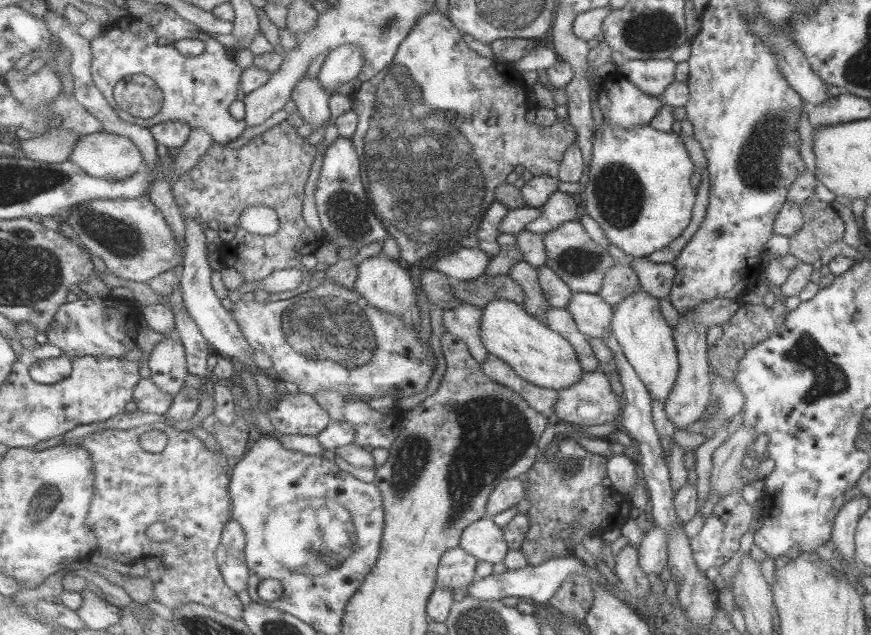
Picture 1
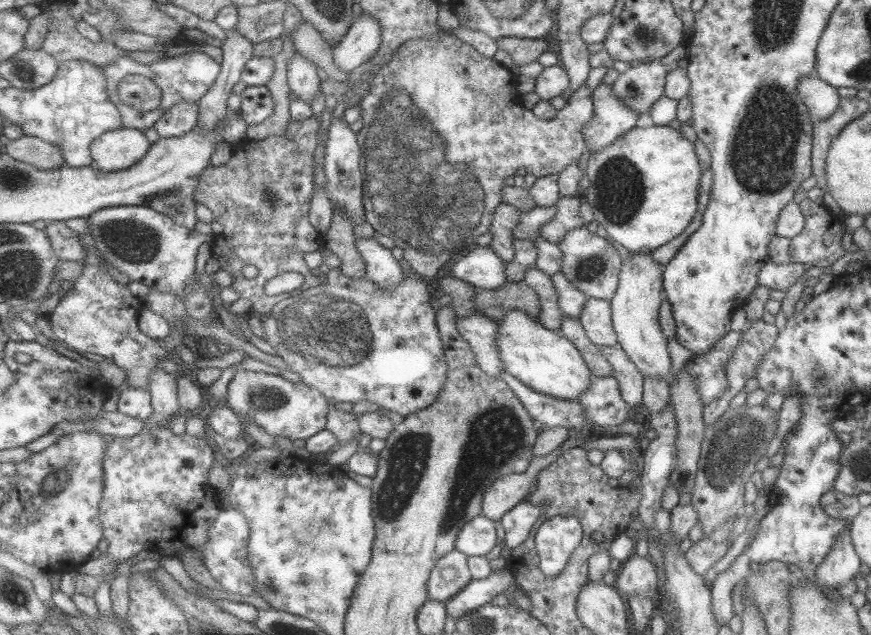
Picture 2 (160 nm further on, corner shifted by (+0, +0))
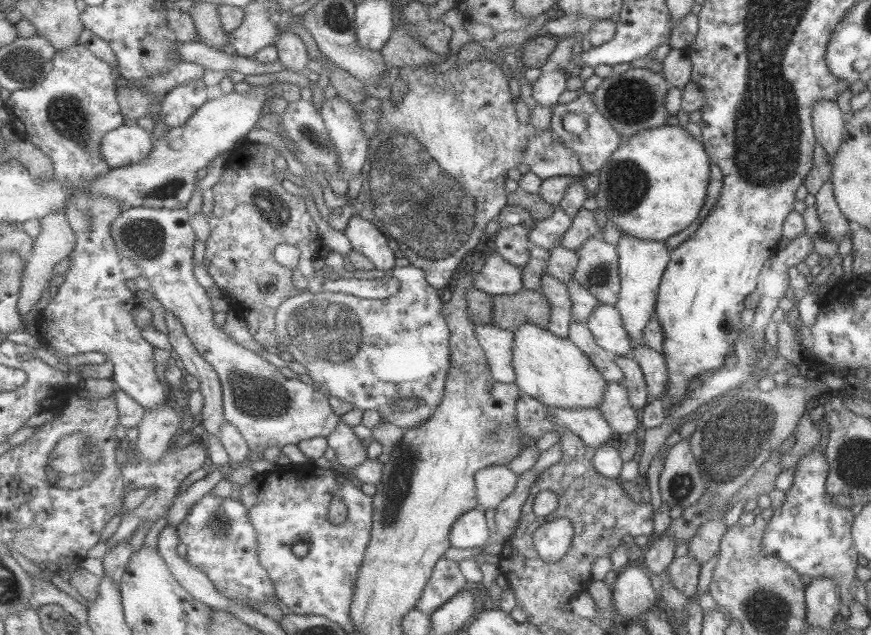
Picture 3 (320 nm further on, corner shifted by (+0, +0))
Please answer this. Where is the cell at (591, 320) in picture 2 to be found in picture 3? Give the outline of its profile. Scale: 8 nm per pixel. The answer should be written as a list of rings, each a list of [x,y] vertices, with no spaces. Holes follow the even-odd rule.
[[[599,303],[589,315],[586,326],[594,342],[611,356],[631,355],[627,332],[614,306]]]

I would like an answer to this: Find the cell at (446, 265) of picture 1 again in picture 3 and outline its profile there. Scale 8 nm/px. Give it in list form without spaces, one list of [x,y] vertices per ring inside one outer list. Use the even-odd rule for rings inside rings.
[[[498,250],[484,257],[485,266],[473,279],[475,288],[493,296],[517,294],[525,289],[521,267],[507,262]]]

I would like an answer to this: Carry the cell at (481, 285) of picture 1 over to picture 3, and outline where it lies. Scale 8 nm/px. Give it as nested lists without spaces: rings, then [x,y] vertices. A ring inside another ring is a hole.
[[[523,289],[517,294],[494,296],[494,324],[504,330],[517,333],[523,324],[530,322],[543,329],[549,329],[552,319],[551,301],[541,291]]]

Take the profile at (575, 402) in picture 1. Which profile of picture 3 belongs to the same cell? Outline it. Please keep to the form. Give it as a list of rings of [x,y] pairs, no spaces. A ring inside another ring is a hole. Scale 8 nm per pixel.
[[[609,382],[604,399],[599,404],[599,412],[604,414],[616,437],[623,438],[637,430],[639,418],[628,401],[628,394],[622,382]]]

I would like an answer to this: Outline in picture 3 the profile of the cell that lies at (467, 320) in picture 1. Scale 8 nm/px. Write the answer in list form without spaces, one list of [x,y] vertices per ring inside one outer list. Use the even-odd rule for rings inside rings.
[[[477,324],[477,338],[487,353],[493,376],[502,383],[517,383],[514,367],[515,333],[494,324]]]

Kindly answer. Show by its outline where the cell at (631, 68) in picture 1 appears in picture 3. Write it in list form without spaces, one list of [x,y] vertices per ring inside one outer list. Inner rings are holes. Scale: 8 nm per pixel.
[[[629,67],[628,70],[622,73],[615,72],[605,77],[597,88],[595,88],[595,91],[592,92],[592,96],[593,101],[595,101],[595,107],[607,117],[609,123],[616,129],[616,132],[620,133],[621,141],[623,141],[627,138],[631,138],[634,134],[642,130],[657,128],[665,124],[668,112],[664,102],[668,89],[669,84],[667,84],[663,75],[655,73],[647,68]]]

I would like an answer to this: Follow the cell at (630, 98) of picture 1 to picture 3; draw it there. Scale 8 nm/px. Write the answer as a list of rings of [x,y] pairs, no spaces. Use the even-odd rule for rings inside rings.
[[[583,92],[577,98],[571,100],[571,102],[566,104],[559,103],[555,106],[551,129],[562,138],[564,143],[568,145],[568,148],[572,149],[572,152],[576,152],[576,156],[579,156],[583,176],[597,174],[621,143],[620,133],[616,132],[616,129],[609,123],[607,117],[595,107],[595,101],[593,101],[591,93]],[[566,114],[577,114],[580,118],[583,118],[585,120],[584,130],[579,134],[567,132],[563,128],[563,116]]]

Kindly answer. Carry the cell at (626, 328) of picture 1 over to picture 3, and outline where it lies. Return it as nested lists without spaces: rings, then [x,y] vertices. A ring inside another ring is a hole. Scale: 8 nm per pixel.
[[[621,234],[616,251],[619,253],[620,294],[614,307],[620,314],[631,348],[641,348],[645,346],[641,342],[641,334],[645,324],[654,314],[658,286],[669,262],[670,251],[667,250],[664,241],[639,240],[635,236],[625,234]]]

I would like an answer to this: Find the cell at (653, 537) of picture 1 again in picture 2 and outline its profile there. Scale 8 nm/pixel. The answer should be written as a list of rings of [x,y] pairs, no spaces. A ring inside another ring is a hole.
[[[636,554],[621,563],[614,580],[615,588],[625,598],[634,594],[652,597],[657,594],[655,582],[657,582],[657,574],[653,564],[649,561],[649,556],[646,555],[643,558]]]

